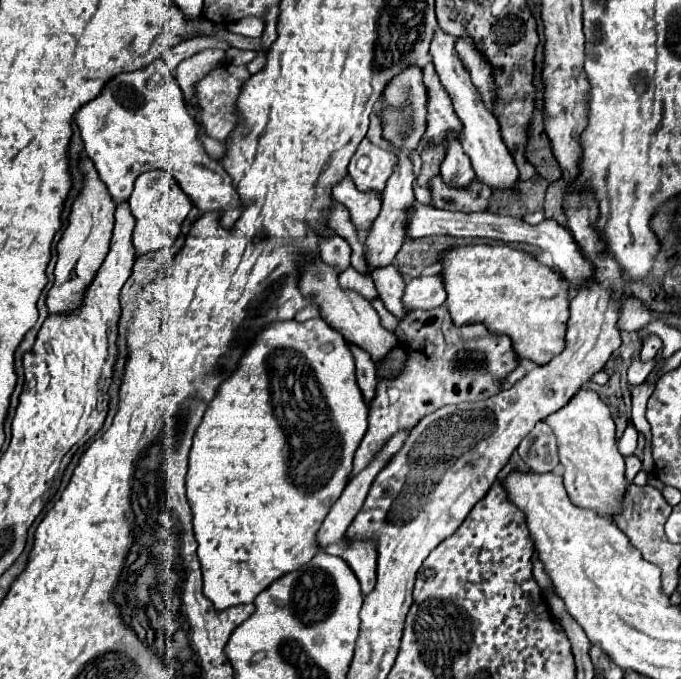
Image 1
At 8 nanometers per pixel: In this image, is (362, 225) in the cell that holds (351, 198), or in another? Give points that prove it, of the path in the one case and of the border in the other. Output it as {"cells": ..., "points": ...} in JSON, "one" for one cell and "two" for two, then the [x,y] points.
{"cells":"one","points":[[360,212]]}

